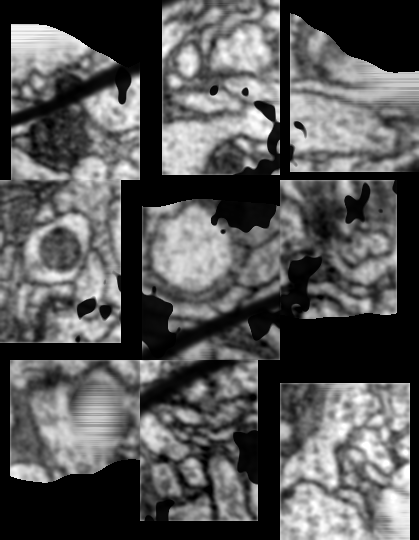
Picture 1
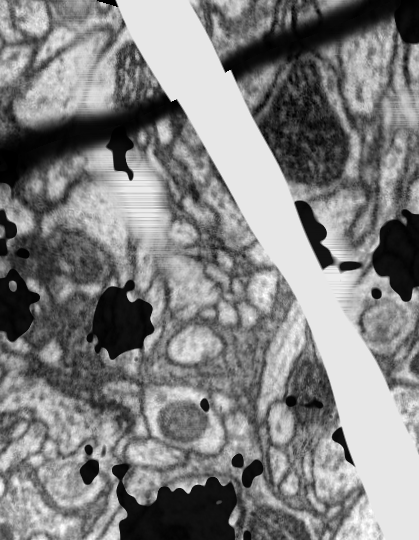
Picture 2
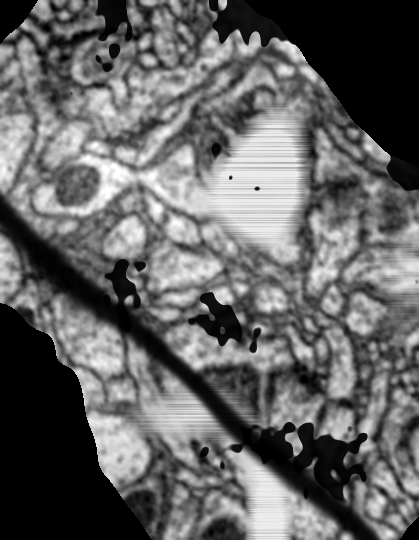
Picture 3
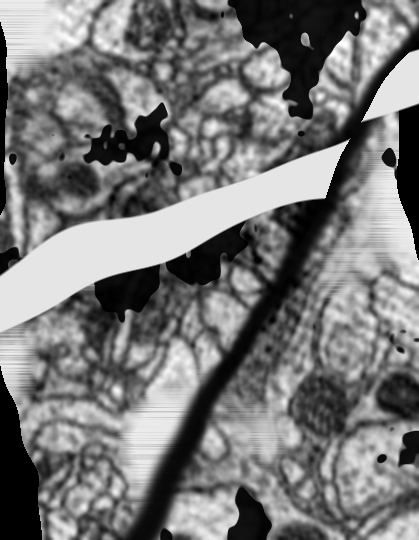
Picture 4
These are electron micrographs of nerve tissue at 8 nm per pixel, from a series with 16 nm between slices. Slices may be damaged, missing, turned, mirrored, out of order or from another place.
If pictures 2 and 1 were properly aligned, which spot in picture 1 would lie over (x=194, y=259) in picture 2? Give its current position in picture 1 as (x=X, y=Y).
(x=213, y=47)

